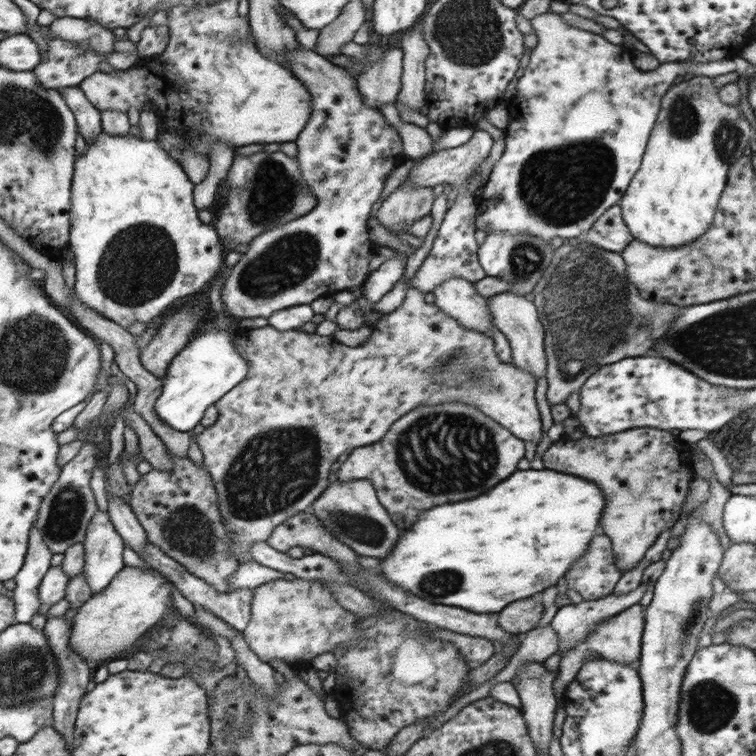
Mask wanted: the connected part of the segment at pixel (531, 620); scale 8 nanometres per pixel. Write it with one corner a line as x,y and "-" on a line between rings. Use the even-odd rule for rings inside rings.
534,598
512,602
500,612
499,626
512,634
524,634
540,623
544,612
545,606

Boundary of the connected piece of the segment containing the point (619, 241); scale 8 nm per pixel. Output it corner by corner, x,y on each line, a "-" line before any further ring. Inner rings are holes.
619,204
600,215
592,227
580,237
580,241
610,252
621,252
633,239
632,233
623,220

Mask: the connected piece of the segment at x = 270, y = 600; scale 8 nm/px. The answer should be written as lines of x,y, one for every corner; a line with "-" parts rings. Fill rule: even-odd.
277,579
258,586
253,590
251,612
251,622
242,635
248,647
265,663
278,658
286,664
306,661
311,665
318,654
334,652
338,645
348,648
362,635
356,627
357,616
342,609
327,585
314,580

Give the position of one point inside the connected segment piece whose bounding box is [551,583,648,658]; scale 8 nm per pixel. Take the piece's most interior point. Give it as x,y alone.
572,622

